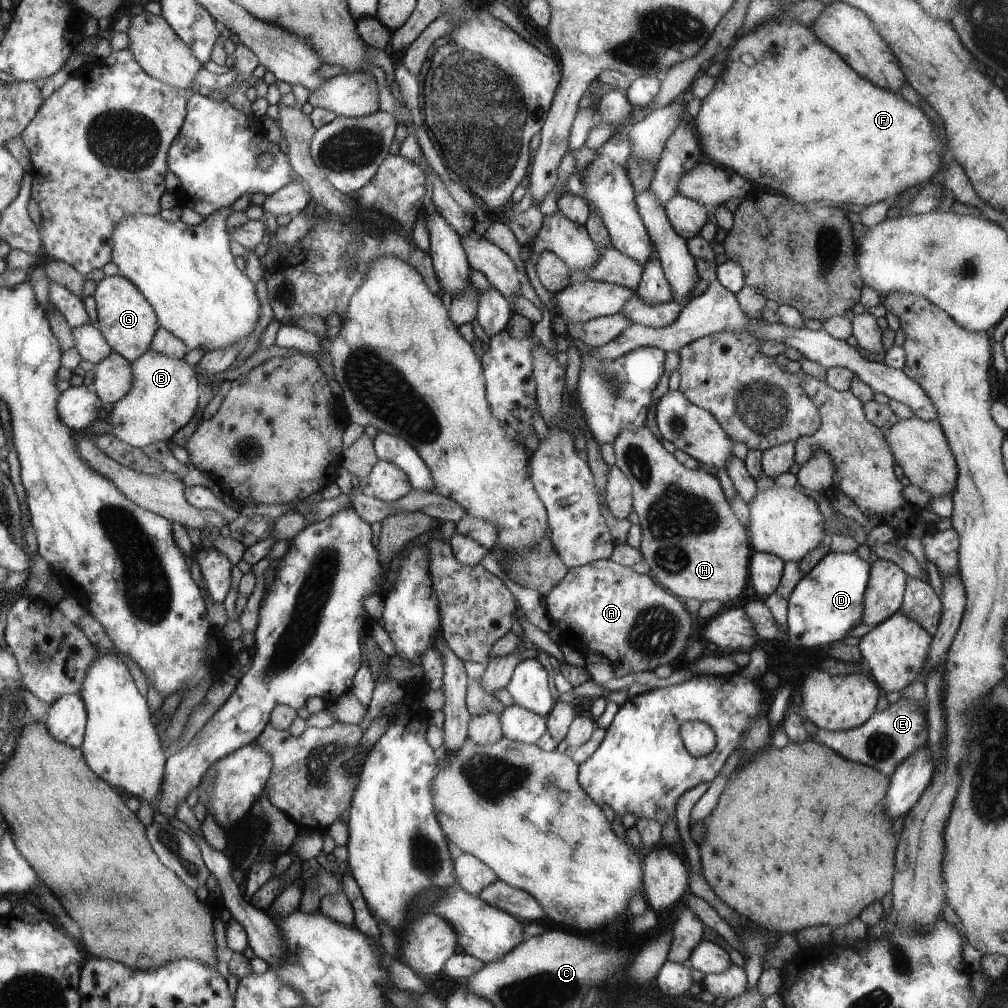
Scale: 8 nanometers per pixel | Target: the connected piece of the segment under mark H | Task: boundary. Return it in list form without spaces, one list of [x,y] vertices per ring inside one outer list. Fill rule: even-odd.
[[[642,426],[638,430],[626,428],[612,443],[616,456],[616,466],[622,470],[634,485],[634,512],[638,514],[642,527],[639,552],[650,566],[649,575],[658,584],[663,584],[678,598],[716,600],[722,604],[736,600],[744,586],[750,560],[750,544],[744,526],[738,522],[736,514],[728,506],[728,500],[720,488],[716,476],[703,469],[688,470],[672,454],[668,454],[658,440],[658,436]]]

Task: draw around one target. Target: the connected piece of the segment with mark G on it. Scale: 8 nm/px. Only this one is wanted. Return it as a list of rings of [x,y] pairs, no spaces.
[[[117,273],[116,275],[105,276],[98,282],[92,297],[96,302],[98,320],[96,326],[101,329],[110,344],[110,348],[130,363],[138,360],[144,352],[150,349],[154,335],[160,330],[157,313],[153,305],[146,300],[145,294],[133,281]]]

